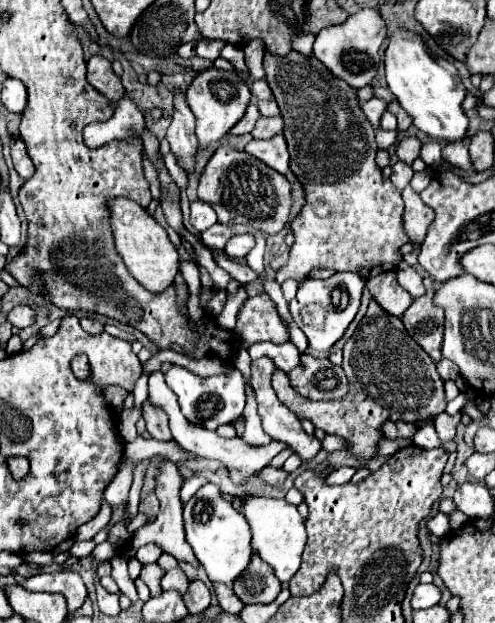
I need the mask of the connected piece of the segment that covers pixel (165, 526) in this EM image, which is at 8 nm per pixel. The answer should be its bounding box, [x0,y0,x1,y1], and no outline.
[130,462,200,568]

